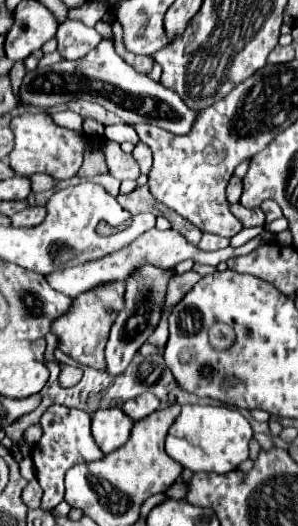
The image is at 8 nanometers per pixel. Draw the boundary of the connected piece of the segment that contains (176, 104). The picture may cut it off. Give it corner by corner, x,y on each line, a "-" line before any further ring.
103,37
99,47
95,47
95,51
89,51
83,59
59,61
51,67
29,71
19,89
19,101
23,105
33,105
39,109
51,109
55,105
69,103
75,99
95,101
107,111
117,113
129,125
151,123
177,135
189,133
197,115
197,111
187,109
187,105
183,103
183,99
179,99
179,95
175,95
175,91
131,69
115,53
111,37

